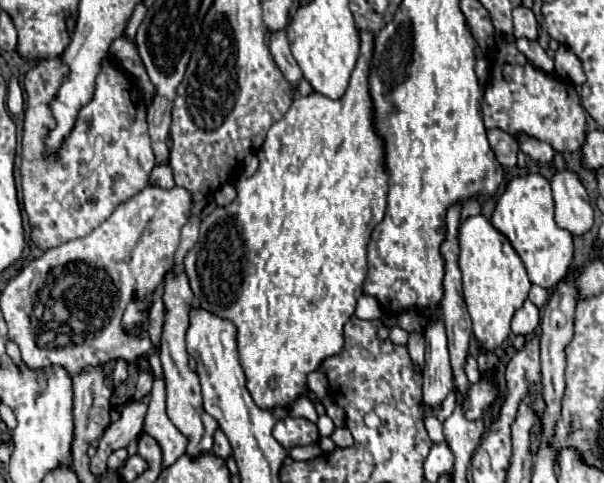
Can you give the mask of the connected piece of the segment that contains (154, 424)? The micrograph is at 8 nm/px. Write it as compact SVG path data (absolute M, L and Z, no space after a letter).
M158 349L150 351L150 367L154 371L154 387L150 393L150 405L148 405L148 413L144 419L144 431L148 435L152 435L164 453L164 467L172 465L184 451L188 445L188 439L176 431L176 427L172 425L172 421L166 415L166 391L164 391L164 379L162 379L162 367L160 367L160 359L158 359Z

